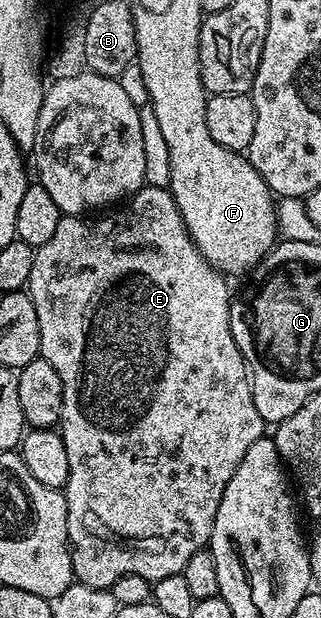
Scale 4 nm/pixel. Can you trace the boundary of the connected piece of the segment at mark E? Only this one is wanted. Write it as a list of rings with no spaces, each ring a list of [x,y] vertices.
[[[144,185],[123,206],[115,209],[120,211],[99,213],[94,217],[63,215],[57,221],[53,237],[49,237],[45,245],[35,248],[33,273],[29,273],[25,288],[33,301],[33,309],[37,309],[39,354],[49,361],[49,365],[53,365],[53,369],[57,369],[57,377],[61,377],[63,382],[61,436],[69,461],[65,494],[71,569],[78,582],[108,589],[126,575],[154,581],[161,577],[183,574],[189,557],[210,544],[213,521],[217,521],[217,509],[221,506],[221,496],[225,493],[225,485],[233,481],[233,473],[237,473],[241,457],[245,457],[253,441],[264,438],[265,435],[263,418],[261,413],[257,413],[257,405],[253,405],[247,363],[231,332],[233,294],[227,288],[228,280],[224,272],[218,271],[197,249],[168,188]]]

